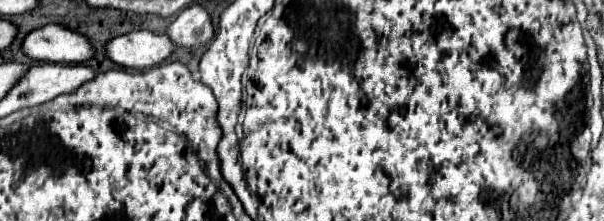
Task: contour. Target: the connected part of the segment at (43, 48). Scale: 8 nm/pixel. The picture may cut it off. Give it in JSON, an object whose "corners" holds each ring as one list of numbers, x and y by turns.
{"corners":[[63,25,33,29,23,39,21,51,33,61,47,63,83,63,93,55,89,41]]}

